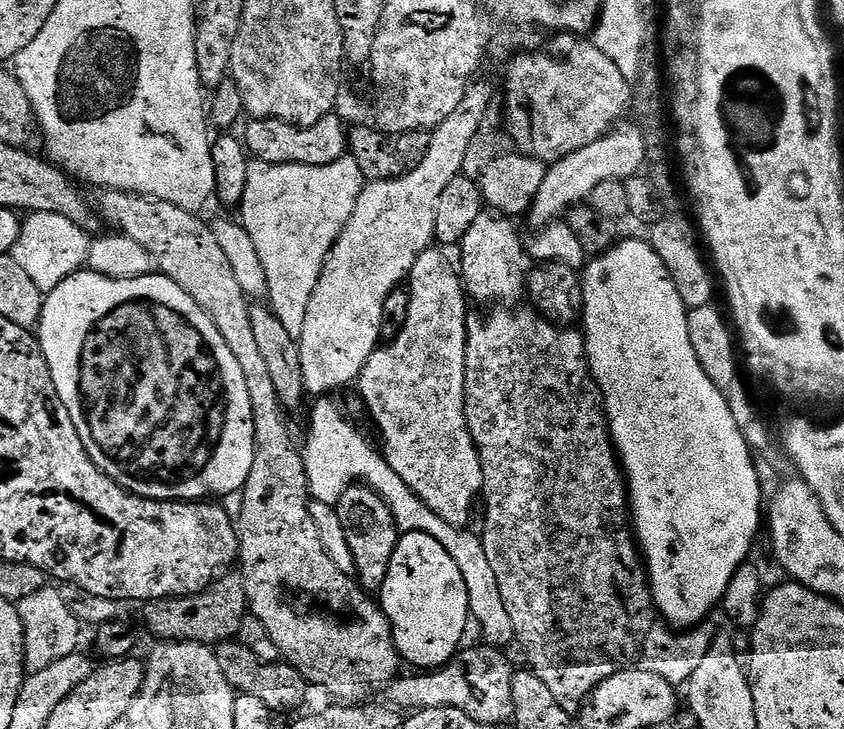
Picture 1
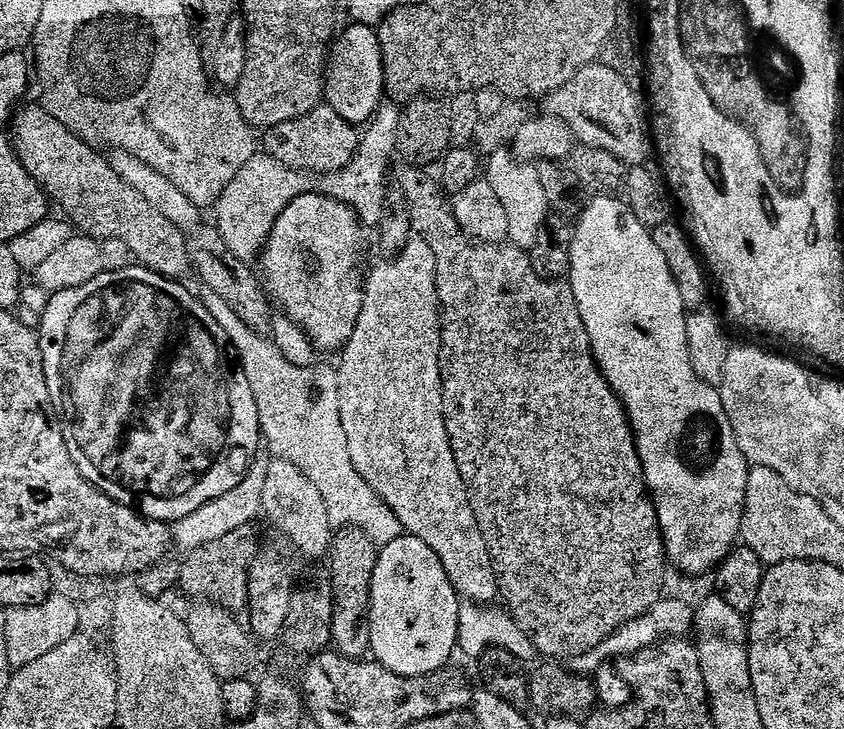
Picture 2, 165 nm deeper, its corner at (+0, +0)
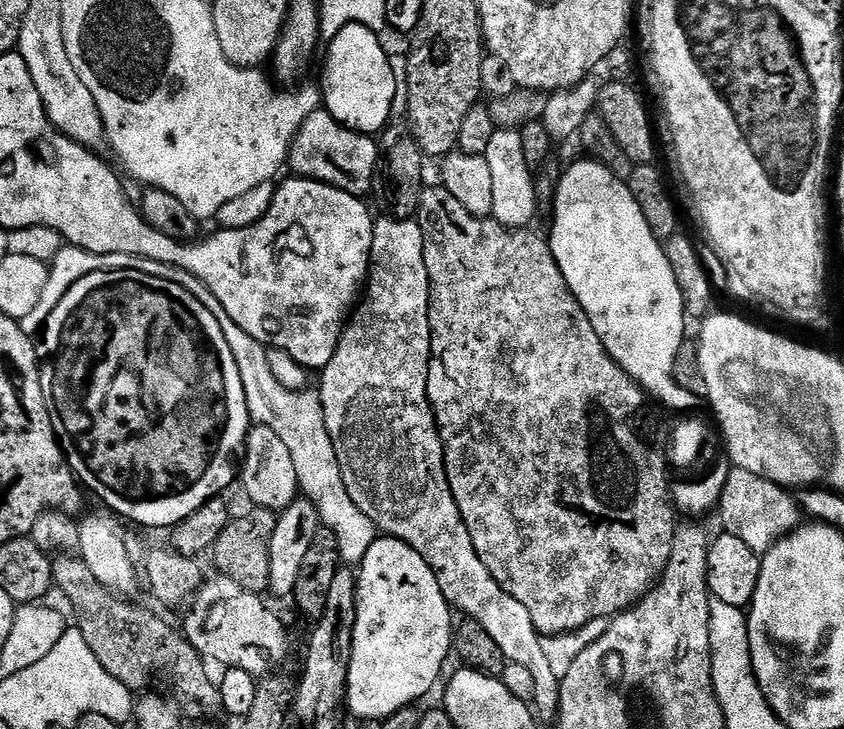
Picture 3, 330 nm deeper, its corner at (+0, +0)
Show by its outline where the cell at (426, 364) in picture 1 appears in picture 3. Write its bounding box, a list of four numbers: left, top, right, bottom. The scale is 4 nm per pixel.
[318,219,541,648]

